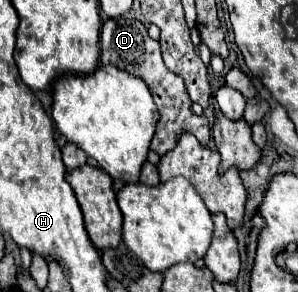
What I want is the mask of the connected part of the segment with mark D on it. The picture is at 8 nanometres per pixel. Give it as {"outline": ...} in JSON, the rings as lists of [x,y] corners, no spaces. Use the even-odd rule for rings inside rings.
{"outline":[[[129,16],[105,20],[101,26],[101,64],[115,64],[115,66],[127,70],[129,74],[139,76],[147,82],[151,96],[155,100],[155,106],[159,110],[157,130],[151,140],[151,150],[155,150],[159,156],[163,156],[165,152],[169,152],[175,146],[175,140],[179,138],[181,132],[191,132],[203,146],[209,142],[209,138],[211,138],[209,120],[205,116],[197,116],[191,112],[193,102],[185,90],[183,80],[165,66],[165,62],[161,58],[159,42],[149,38],[143,22],[129,18]]]}

